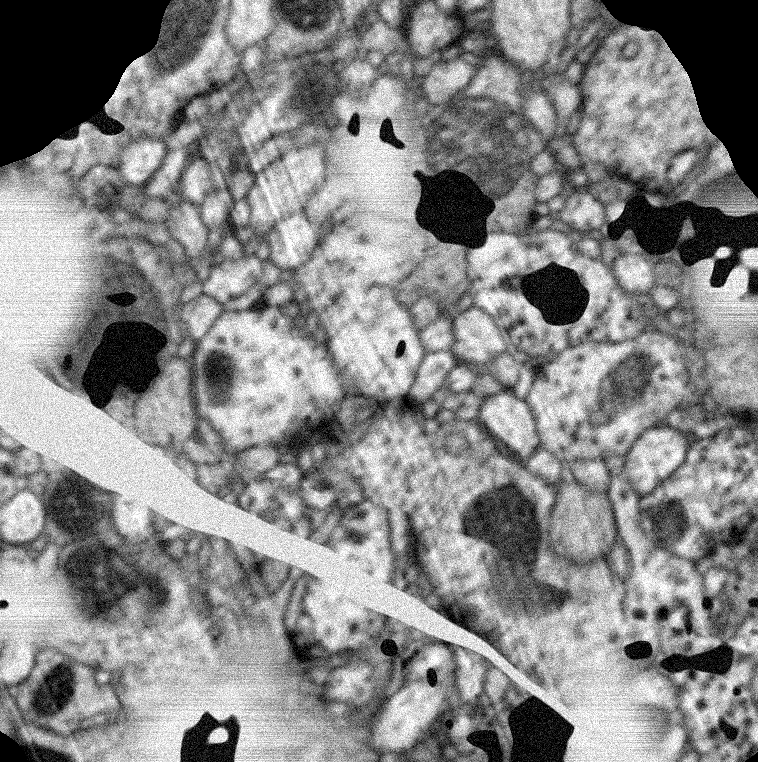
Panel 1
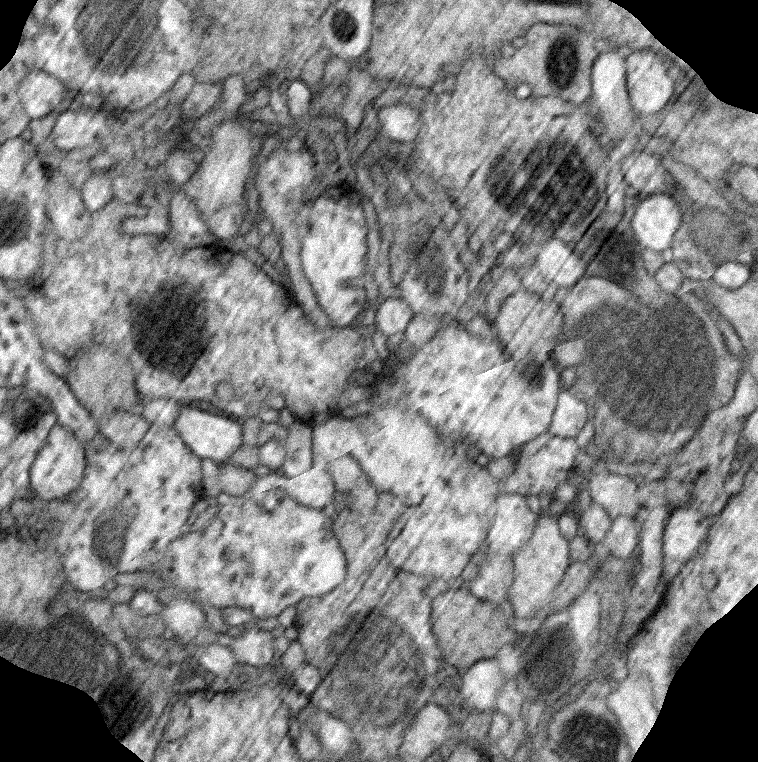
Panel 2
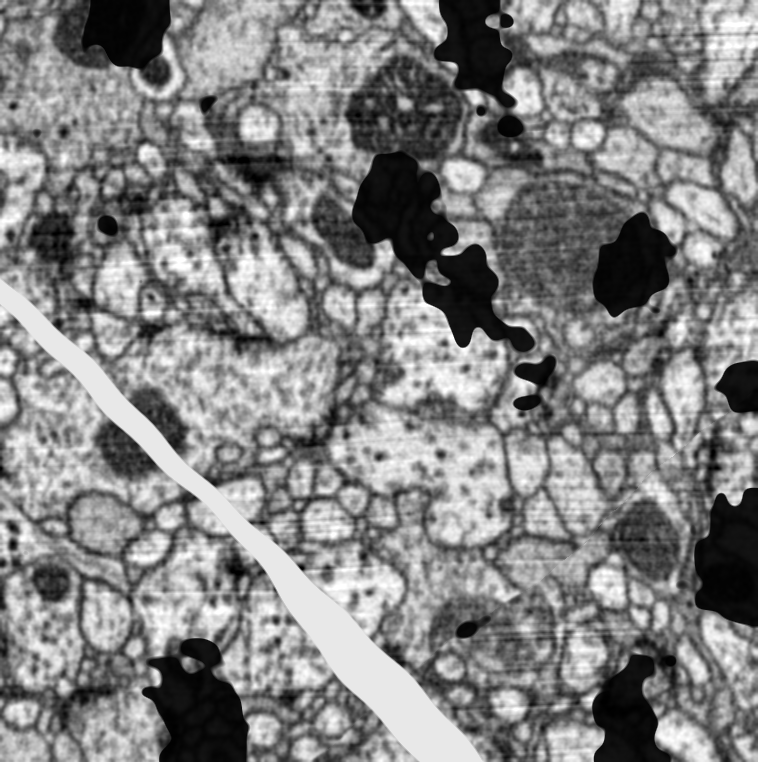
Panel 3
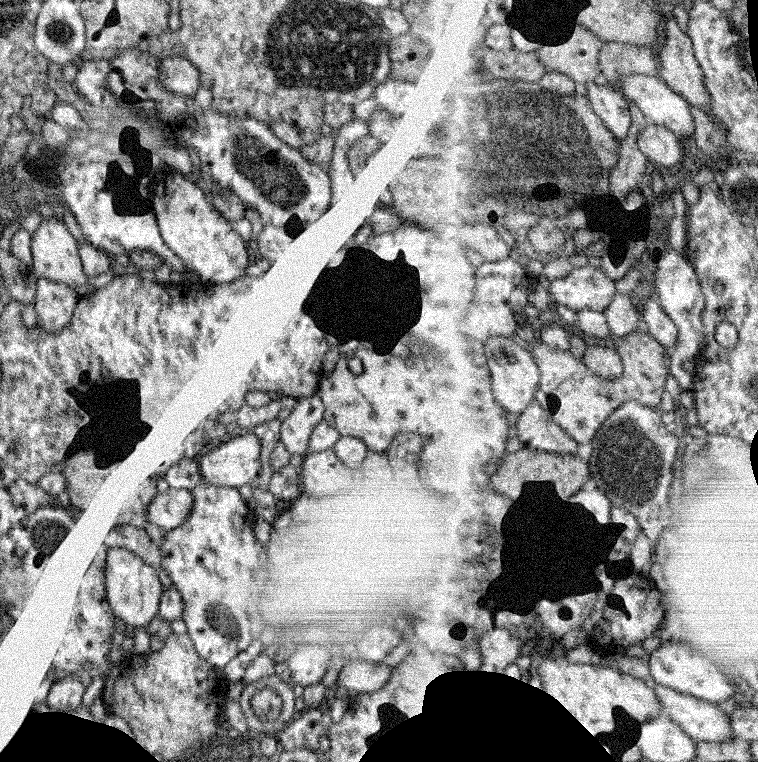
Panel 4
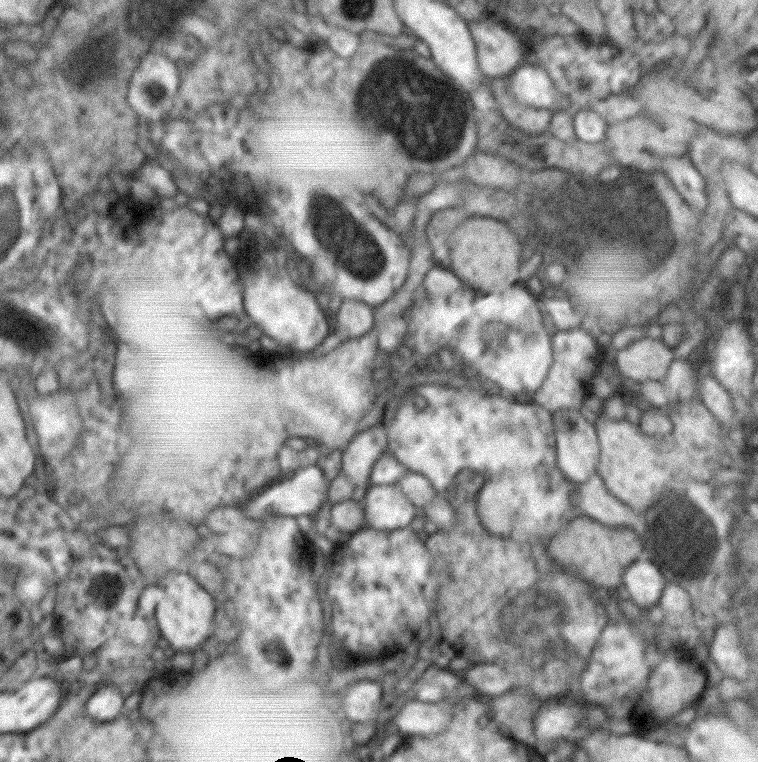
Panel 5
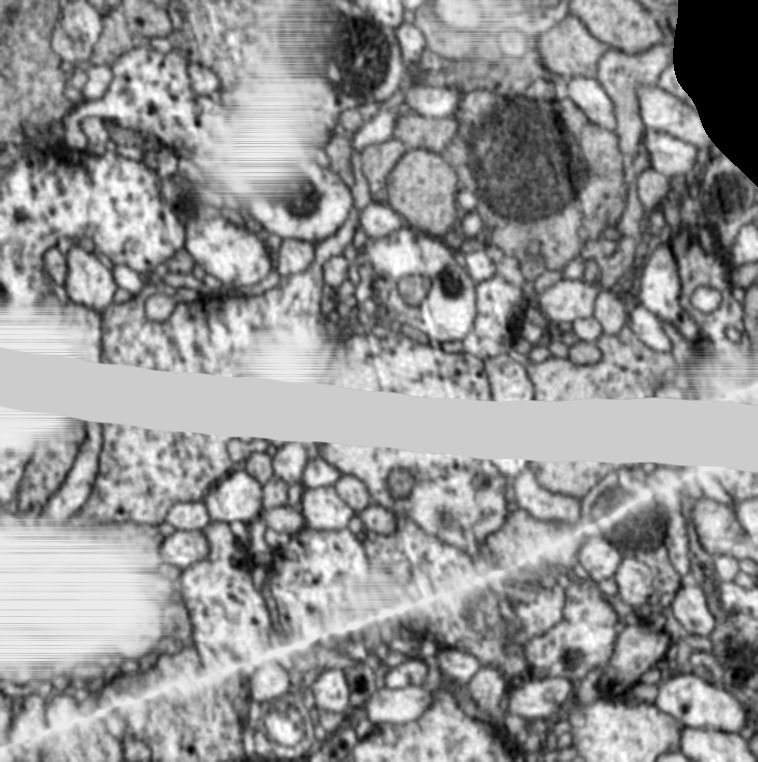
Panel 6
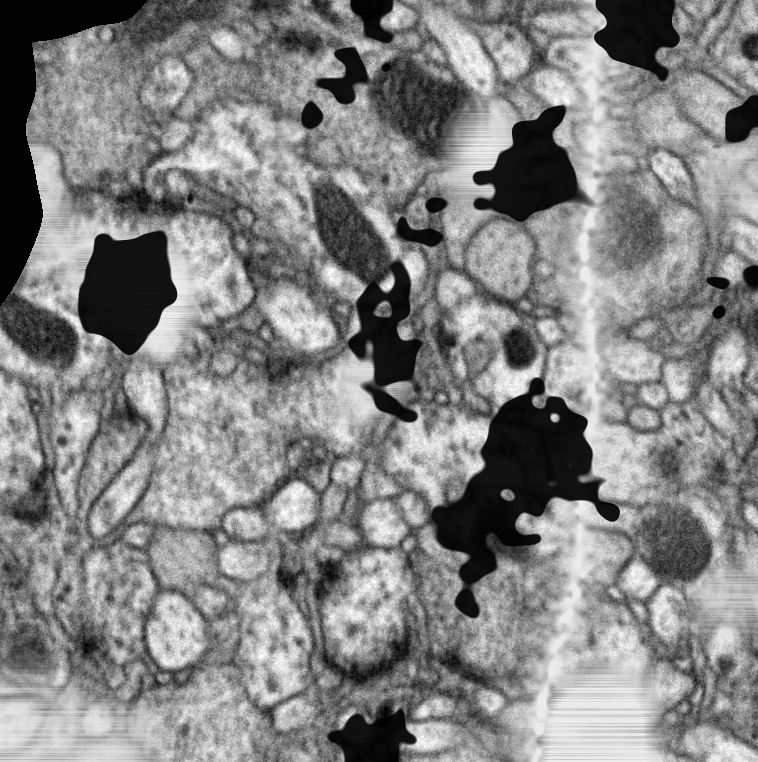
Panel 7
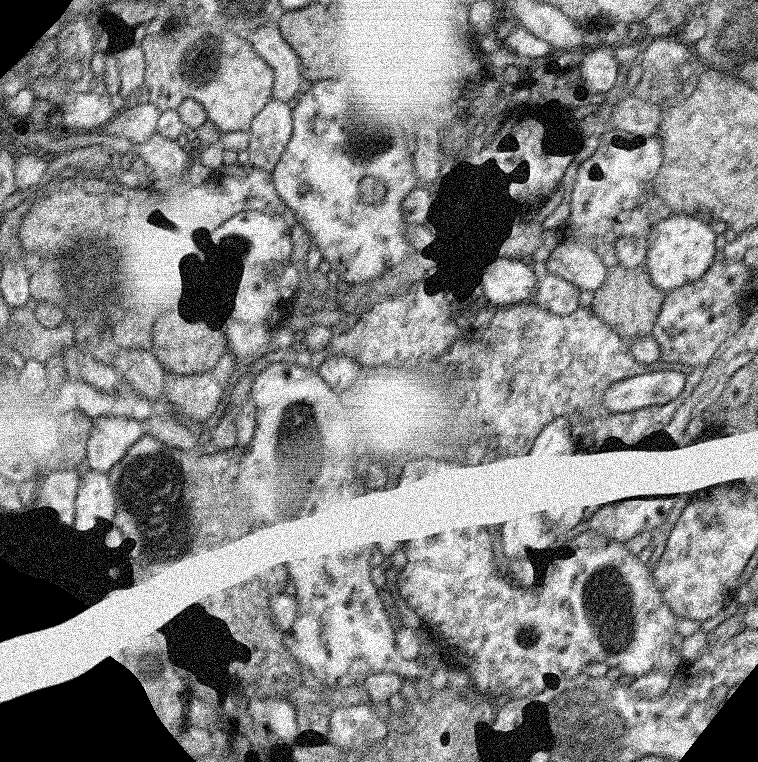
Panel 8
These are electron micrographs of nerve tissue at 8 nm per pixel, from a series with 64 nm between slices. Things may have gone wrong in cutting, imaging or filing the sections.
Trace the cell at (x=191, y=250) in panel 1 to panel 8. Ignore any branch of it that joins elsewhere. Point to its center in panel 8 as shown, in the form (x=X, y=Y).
(x=167, y=159)

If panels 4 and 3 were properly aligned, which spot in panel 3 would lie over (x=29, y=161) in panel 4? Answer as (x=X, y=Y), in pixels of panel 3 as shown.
(x=107, y=196)

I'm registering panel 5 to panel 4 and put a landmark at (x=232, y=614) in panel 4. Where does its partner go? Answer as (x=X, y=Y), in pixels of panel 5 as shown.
(x=283, y=642)

